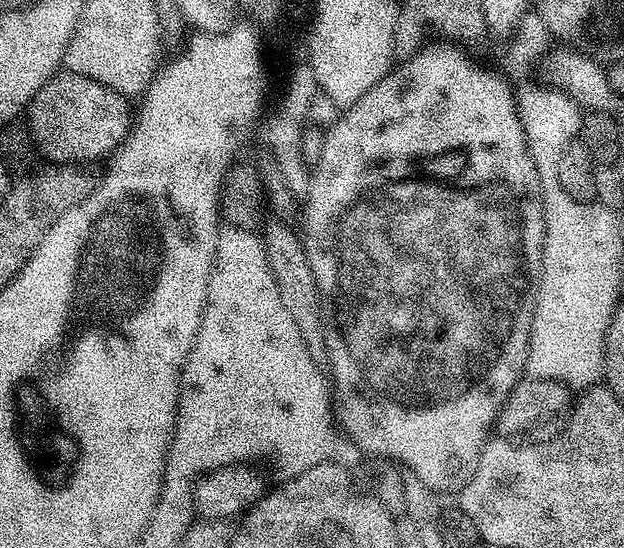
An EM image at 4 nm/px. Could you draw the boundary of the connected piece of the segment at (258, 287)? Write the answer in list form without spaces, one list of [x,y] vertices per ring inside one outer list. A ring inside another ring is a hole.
[[[226,225],[226,226],[225,226],[225,227],[222,227],[222,228],[219,228],[219,230],[218,230],[218,238],[217,238],[217,239],[216,239],[216,255],[215,255],[215,256],[214,256],[214,262],[213,262],[213,263],[212,263],[212,271],[211,271],[211,272],[210,272],[210,278],[209,278],[209,279],[208,279],[208,291],[207,291],[207,292],[206,292],[206,306],[205,306],[205,307],[204,307],[204,311],[203,311],[203,312],[202,312],[202,322],[201,322],[201,323],[200,323],[200,327],[199,327],[199,328],[198,328],[198,334],[197,334],[197,335],[196,335],[196,339],[195,339],[195,340],[194,340],[194,346],[193,346],[193,347],[192,347],[192,351],[191,351],[191,352],[190,352],[190,354],[189,354],[189,355],[188,355],[188,359],[187,359],[187,360],[186,360],[186,362],[185,362],[185,363],[184,363],[184,367],[183,367],[183,368],[182,368],[182,380],[181,380],[181,382],[180,382],[180,388],[179,388],[179,391],[178,391],[178,418],[177,418],[177,419],[176,419],[176,423],[175,423],[175,424],[174,424],[174,441],[173,441],[173,442],[172,442],[172,443],[171,443],[171,445],[170,445],[170,450],[172,450],[172,451],[173,451],[173,453],[194,453],[194,454],[195,454],[195,455],[216,455],[216,456],[217,456],[217,457],[225,457],[225,458],[227,458],[227,459],[229,459],[229,460],[230,460],[230,461],[231,461],[231,462],[234,462],[234,463],[254,463],[254,462],[257,462],[257,460],[256,460],[256,459],[257,459],[257,457],[274,457],[274,465],[275,465],[275,467],[276,467],[276,468],[278,468],[278,473],[279,473],[279,475],[280,475],[280,476],[282,476],[282,479],[289,479],[289,478],[292,478],[292,477],[297,477],[297,476],[298,476],[298,474],[299,474],[299,473],[303,473],[303,472],[304,472],[304,471],[308,471],[308,470],[309,470],[309,469],[311,469],[311,468],[312,468],[312,467],[316,467],[316,466],[317,466],[317,465],[324,465],[324,464],[327,464],[327,462],[329,462],[329,461],[330,461],[330,460],[331,460],[331,457],[330,457],[330,452],[332,452],[332,451],[333,451],[333,449],[334,449],[334,433],[335,433],[335,434],[336,434],[336,418],[335,418],[335,416],[334,416],[334,411],[333,411],[333,408],[332,408],[332,393],[331,393],[331,390],[330,390],[330,389],[329,389],[329,388],[328,388],[328,381],[327,381],[327,378],[326,378],[326,377],[325,377],[325,376],[324,376],[324,373],[323,373],[323,377],[324,377],[324,378],[322,378],[322,373],[321,373],[321,371],[320,371],[320,370],[318,370],[318,369],[321,369],[321,368],[320,368],[320,365],[319,365],[319,362],[316,362],[316,361],[314,361],[314,360],[312,360],[312,358],[311,358],[311,357],[310,357],[310,352],[309,352],[309,351],[307,351],[307,350],[306,350],[306,345],[305,345],[305,343],[304,343],[304,342],[302,342],[302,336],[301,336],[301,335],[300,335],[300,331],[298,331],[298,330],[297,330],[297,329],[296,329],[296,323],[295,323],[295,322],[294,322],[294,320],[293,320],[293,319],[292,319],[292,315],[291,315],[291,314],[290,314],[290,312],[289,312],[289,311],[288,311],[288,307],[284,307],[284,303],[282,303],[282,302],[281,302],[281,301],[280,301],[280,291],[276,291],[276,279],[272,279],[272,271],[271,271],[271,270],[270,270],[270,268],[269,268],[269,267],[268,267],[268,259],[267,259],[267,258],[266,258],[266,248],[265,248],[265,247],[264,247],[264,246],[262,246],[262,238],[261,238],[261,236],[259,236],[259,234],[258,234],[258,233],[257,233],[257,232],[255,232],[255,230],[253,230],[253,229],[241,229],[241,228],[240,228],[240,227],[236,227],[236,226],[235,226],[235,225]]]

